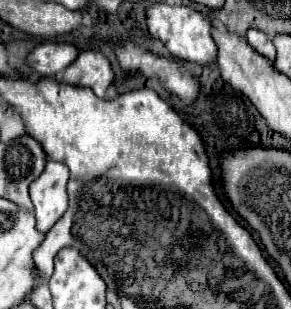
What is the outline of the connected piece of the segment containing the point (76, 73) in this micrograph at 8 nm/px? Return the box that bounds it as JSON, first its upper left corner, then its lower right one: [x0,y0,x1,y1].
[60,50,116,98]

